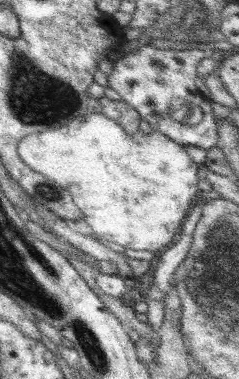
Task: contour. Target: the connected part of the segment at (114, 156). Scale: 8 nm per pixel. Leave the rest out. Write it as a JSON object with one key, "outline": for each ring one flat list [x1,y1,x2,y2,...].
{"outline":[[85,114,67,126,27,135,18,142,17,152,29,169,71,193,93,234,126,249,149,250,156,254,167,249,200,192,197,187,199,165,189,157,186,147,157,131,148,134,138,131,131,136,104,114]]}

